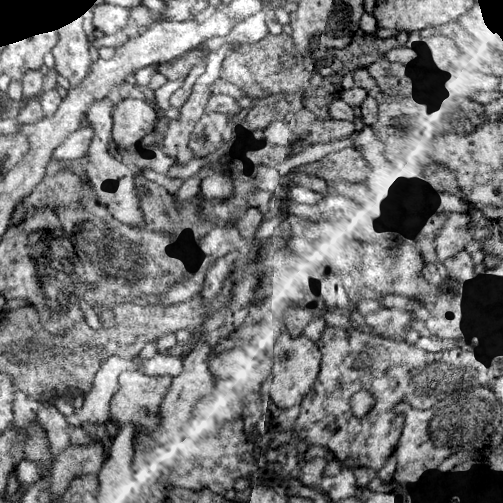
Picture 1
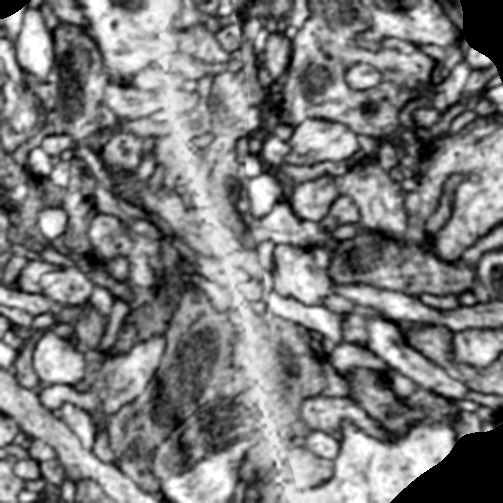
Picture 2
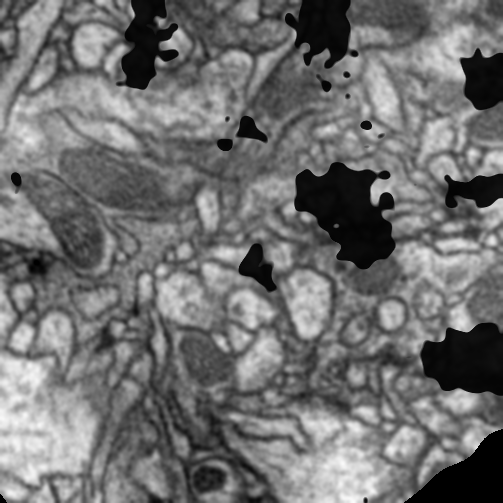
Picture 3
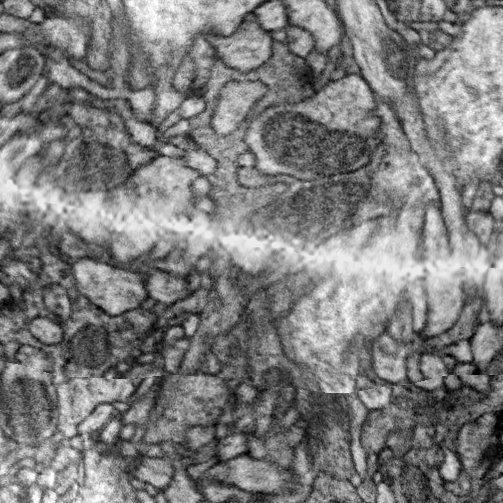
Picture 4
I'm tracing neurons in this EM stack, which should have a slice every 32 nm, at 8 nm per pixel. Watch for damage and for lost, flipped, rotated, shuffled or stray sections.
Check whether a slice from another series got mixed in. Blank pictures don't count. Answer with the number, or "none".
none

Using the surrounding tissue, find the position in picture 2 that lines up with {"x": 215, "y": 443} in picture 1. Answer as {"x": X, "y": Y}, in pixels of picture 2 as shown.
{"x": 357, "y": 198}

